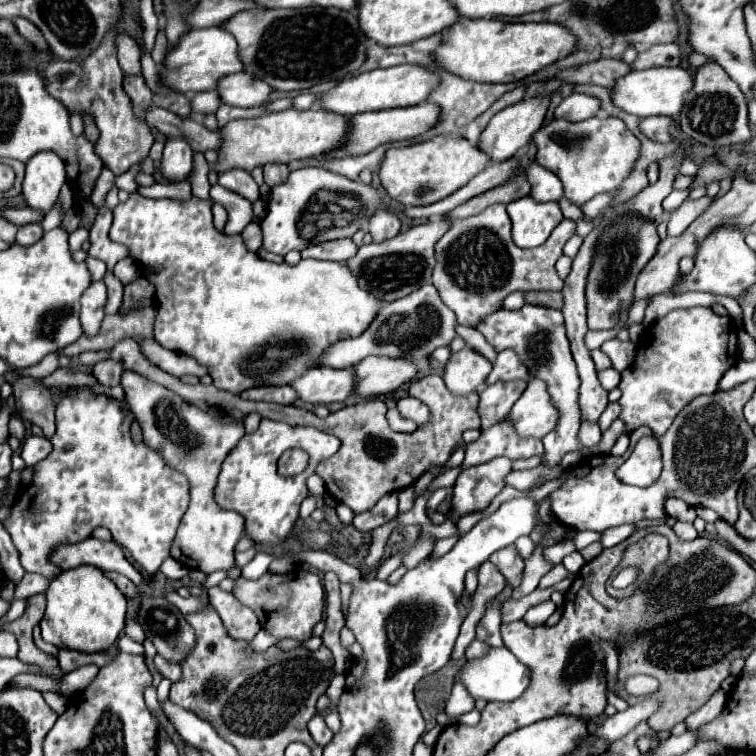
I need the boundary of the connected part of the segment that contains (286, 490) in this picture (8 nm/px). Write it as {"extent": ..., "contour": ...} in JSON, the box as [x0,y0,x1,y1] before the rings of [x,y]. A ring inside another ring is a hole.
{"extent":[214,418,330,546],"contour":[[[262,418],[260,426],[252,434],[244,434],[244,438],[236,444],[236,448],[222,462],[222,470],[218,474],[218,484],[214,490],[214,498],[224,510],[234,510],[244,516],[246,536],[260,546],[278,546],[288,540],[294,522],[298,520],[300,502],[306,498],[306,478],[314,474],[316,466],[330,456],[328,446],[318,446],[316,442],[326,442],[324,432],[314,426],[290,426],[276,420]],[[308,432],[314,432],[310,438]],[[302,442],[302,446],[298,446]],[[288,448],[304,448],[310,454],[308,468],[294,478],[278,476],[276,460]]]}

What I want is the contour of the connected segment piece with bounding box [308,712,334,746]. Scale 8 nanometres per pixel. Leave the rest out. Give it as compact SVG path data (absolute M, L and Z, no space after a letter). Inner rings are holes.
M316 712L316 716L308 722L308 726L310 726L310 734L312 734L314 742L320 746L328 744L328 740L332 740L332 736L334 736L332 730L324 724L324 716L320 712Z

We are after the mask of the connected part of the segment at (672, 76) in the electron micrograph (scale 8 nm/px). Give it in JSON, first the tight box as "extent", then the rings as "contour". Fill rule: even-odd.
{"extent":[612,66,694,116],"contour":[[[660,66],[660,68],[650,68],[650,70],[632,70],[624,78],[616,82],[616,88],[612,90],[614,104],[620,106],[622,110],[634,114],[634,116],[678,116],[682,106],[684,106],[684,96],[694,88],[694,78],[692,72],[686,68],[670,68],[670,66]]]}

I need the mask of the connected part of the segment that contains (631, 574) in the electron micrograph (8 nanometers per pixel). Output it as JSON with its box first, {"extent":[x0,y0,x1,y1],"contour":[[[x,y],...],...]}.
{"extent":[614,568,638,588],"contour":[[[624,568],[616,578],[614,578],[614,588],[626,588],[630,582],[634,582],[636,580],[636,576],[638,576],[638,572],[636,572],[636,568]]]}

